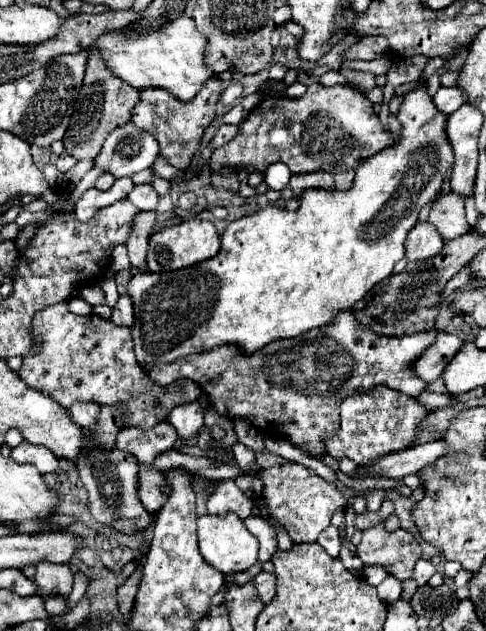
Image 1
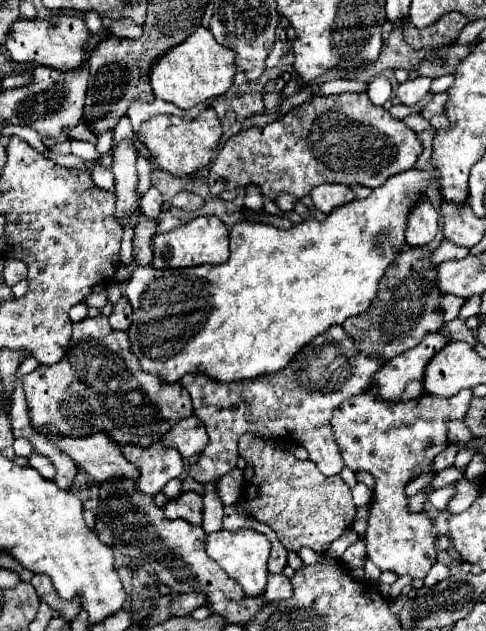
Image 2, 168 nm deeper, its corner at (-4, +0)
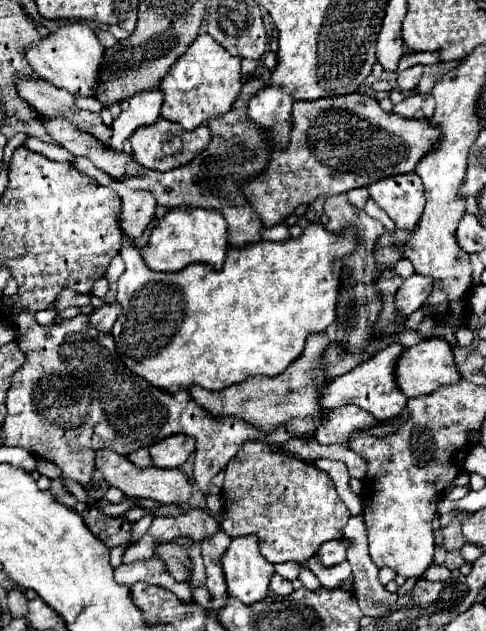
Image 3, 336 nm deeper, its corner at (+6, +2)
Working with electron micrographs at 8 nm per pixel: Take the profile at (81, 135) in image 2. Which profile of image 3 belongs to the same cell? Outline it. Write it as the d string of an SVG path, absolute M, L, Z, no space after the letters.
M16 76L14 82L16 82L18 94L42 116L48 116L48 118L64 116L80 130L94 134L104 144L112 138L112 128L102 122L100 114L80 110L76 106L74 94L64 92L62 88L56 88L46 80L40 80L38 76Z

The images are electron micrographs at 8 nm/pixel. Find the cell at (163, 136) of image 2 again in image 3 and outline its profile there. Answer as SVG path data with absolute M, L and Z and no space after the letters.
M158 118L152 126L144 126L138 128L132 136L132 158L150 170L158 170L158 172L168 172L172 168L190 164L202 150L206 150L206 146L210 144L210 130L208 126L198 126L196 130L184 130L180 128L180 124L170 122L166 118Z

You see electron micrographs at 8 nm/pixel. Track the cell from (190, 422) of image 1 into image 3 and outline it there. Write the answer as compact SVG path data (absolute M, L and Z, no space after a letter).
M176 434L170 438L164 438L150 448L152 466L156 468L178 468L182 466L188 456L194 452L194 440L184 434Z

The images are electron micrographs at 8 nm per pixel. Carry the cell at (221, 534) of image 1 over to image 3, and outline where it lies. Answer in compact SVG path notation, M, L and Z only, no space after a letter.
M256 536L232 538L228 552L222 556L228 594L244 604L256 604L268 596L274 566L260 556Z

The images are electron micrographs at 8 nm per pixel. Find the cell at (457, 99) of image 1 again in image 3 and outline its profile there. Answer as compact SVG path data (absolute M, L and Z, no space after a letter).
M414 94L414 96L406 98L404 102L396 104L396 106L392 108L392 112L398 114L398 116L404 116L404 118L414 118L414 114L416 114L416 110L422 106L424 98L426 98L426 94Z

